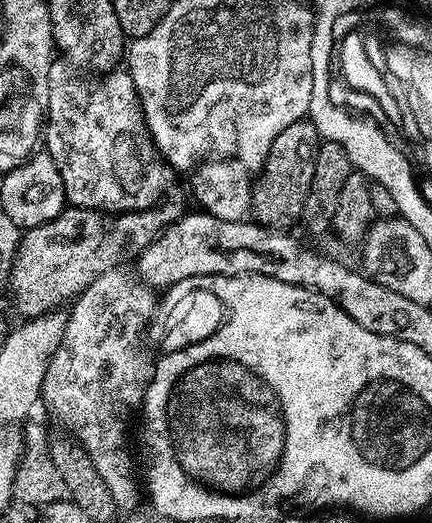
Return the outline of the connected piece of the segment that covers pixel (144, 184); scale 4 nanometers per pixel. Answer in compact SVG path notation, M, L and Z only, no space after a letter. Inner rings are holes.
M54 60L49 68L49 111L45 118L43 145L59 167L59 175L63 175L65 200L70 206L107 213L133 213L137 209L151 208L168 194L165 192L169 189L170 170L161 163L145 166L137 150L137 132L140 134L142 129L141 107L137 104L137 92L128 71L114 71L96 79L86 79L64 60Z

